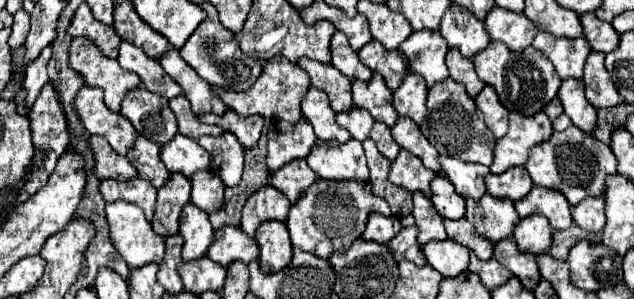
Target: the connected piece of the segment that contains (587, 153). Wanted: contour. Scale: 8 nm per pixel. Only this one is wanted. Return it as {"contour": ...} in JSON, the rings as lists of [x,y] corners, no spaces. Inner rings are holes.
{"contour":[[[571,125],[563,133],[553,133],[549,141],[533,147],[525,169],[535,185],[555,189],[567,197],[569,205],[577,205],[587,197],[603,197],[605,177],[617,173],[617,159],[609,145]]]}

